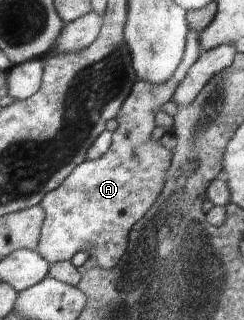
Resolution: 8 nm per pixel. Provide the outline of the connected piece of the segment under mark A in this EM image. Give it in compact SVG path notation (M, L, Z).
M189 29L182 61L174 75L164 83L137 80L116 116L118 127L112 133L108 151L96 159L84 160L64 181L39 203L45 209L44 227L35 249L51 265L72 259L78 251L96 259L101 269L112 269L129 247L133 226L153 207L165 185L171 151L152 137L156 117L162 105L173 101L174 91L181 85L188 70L200 57L200 32Z

